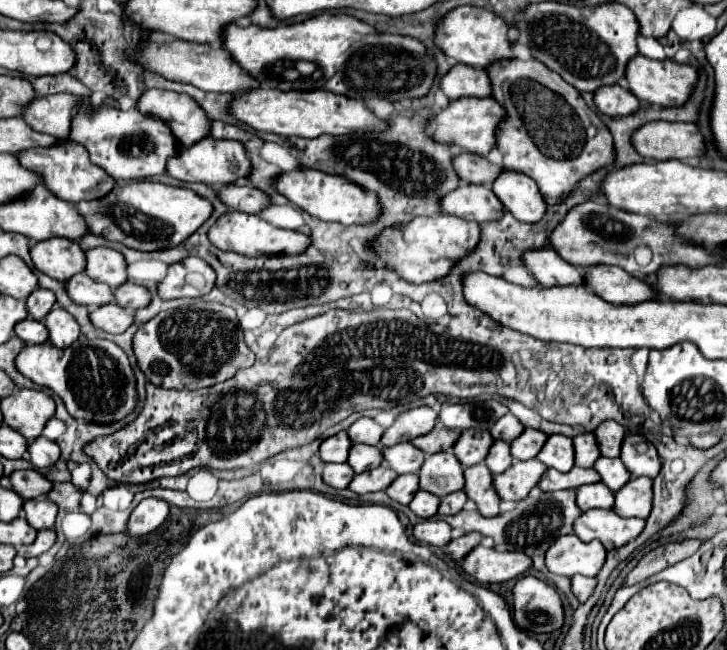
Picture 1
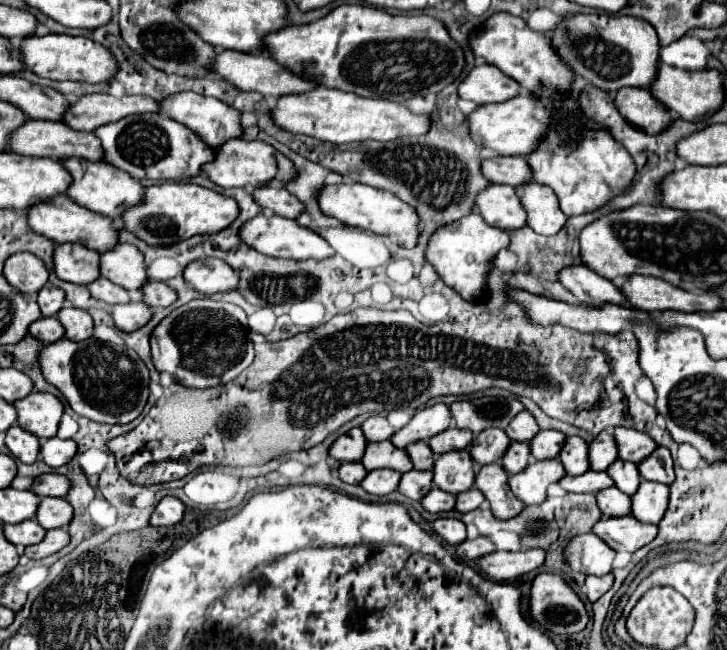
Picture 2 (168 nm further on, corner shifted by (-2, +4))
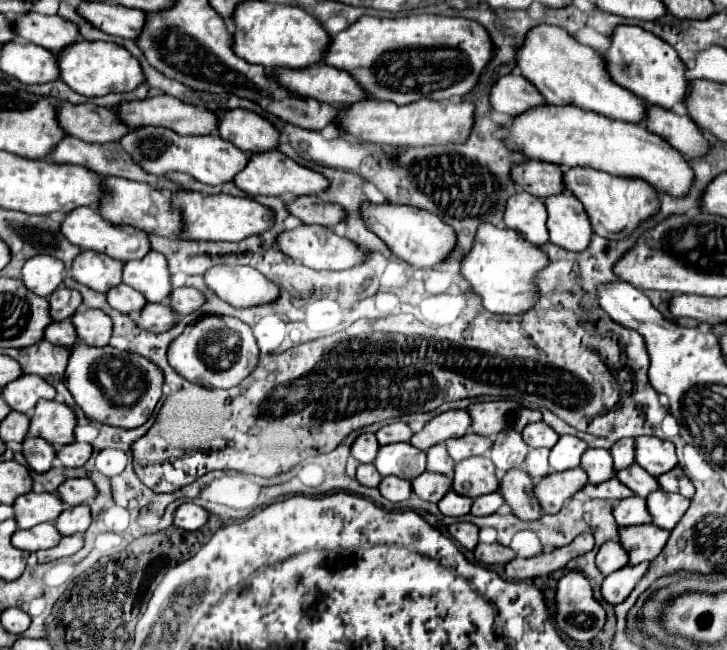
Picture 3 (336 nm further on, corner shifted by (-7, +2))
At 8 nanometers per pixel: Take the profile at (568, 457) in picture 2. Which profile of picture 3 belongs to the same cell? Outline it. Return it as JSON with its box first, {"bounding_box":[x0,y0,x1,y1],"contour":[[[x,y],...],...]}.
{"bounding_box":[580,449,614,483],"contour":[[[586,449],[582,455],[580,467],[588,473],[590,483],[602,483],[608,481],[614,475],[612,469],[612,457],[606,449]]]}

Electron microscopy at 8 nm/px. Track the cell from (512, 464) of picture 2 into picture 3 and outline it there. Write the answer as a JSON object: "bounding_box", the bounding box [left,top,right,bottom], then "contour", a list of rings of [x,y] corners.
{"bounding_box":[524,449,550,483],"contour":[[[530,449],[526,461],[524,461],[524,469],[526,473],[532,477],[534,483],[538,483],[544,475],[550,473],[548,467],[548,449]]]}

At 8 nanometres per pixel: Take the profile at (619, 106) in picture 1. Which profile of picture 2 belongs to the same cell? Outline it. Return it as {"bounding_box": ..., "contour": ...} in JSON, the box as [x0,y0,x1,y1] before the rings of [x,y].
{"bounding_box":[615,89,673,135],"contour":[[[621,89],[615,95],[615,105],[619,113],[629,123],[633,123],[633,127],[645,131],[647,135],[659,135],[673,123],[669,109],[663,103],[659,103],[649,89]]]}

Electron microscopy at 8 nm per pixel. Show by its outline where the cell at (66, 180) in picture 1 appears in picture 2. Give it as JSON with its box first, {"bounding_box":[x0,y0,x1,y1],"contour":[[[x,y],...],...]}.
{"bounding_box":[65,159,145,223],"contour":[[[67,159],[65,167],[73,177],[73,183],[67,191],[69,197],[75,203],[81,203],[81,207],[89,207],[95,213],[111,217],[113,221],[117,219],[117,223],[121,223],[123,213],[127,209],[131,209],[143,201],[145,187],[141,185],[141,181],[133,179],[125,171],[121,171],[109,163],[89,163],[87,159]]]}

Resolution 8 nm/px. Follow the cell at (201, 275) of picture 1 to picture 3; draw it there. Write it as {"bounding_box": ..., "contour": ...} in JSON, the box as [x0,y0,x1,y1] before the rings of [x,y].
{"bounding_box":[204,265,278,307],"contour":[[[214,265],[204,273],[204,283],[232,307],[264,305],[278,297],[278,287],[270,279],[242,265]]]}

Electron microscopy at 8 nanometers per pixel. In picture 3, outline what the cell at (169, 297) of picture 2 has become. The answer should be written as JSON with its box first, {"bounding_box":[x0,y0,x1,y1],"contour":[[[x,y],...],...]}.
{"bounding_box":[170,287,204,315],"contour":[[[180,287],[180,289],[172,289],[170,295],[170,307],[178,313],[178,315],[190,315],[196,313],[200,309],[200,305],[204,303],[204,295],[192,287]]]}

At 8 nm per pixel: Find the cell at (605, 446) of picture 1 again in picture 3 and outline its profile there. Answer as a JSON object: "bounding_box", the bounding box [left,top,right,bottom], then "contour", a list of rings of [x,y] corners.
{"bounding_box":[634,437,676,477],"contour":[[[638,437],[634,451],[636,463],[654,477],[670,471],[676,465],[674,445],[670,441],[658,437]]]}

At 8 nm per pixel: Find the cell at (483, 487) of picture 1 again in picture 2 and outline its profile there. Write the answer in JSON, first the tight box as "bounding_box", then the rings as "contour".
{"bounding_box":[475,463,525,519],"contour":[[[499,463],[481,467],[475,479],[475,487],[487,495],[485,499],[491,503],[491,511],[499,519],[511,519],[525,507],[525,503],[519,501],[509,489],[507,479],[509,473]]]}

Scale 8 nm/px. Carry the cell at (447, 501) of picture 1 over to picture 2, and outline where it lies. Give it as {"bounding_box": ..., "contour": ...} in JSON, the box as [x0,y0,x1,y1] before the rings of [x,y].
{"bounding_box":[455,489,485,513],"contour":[[[469,489],[469,491],[461,493],[461,495],[457,495],[457,505],[455,505],[455,509],[457,509],[459,513],[469,513],[469,511],[477,509],[483,501],[485,501],[485,495],[483,495],[481,491]]]}

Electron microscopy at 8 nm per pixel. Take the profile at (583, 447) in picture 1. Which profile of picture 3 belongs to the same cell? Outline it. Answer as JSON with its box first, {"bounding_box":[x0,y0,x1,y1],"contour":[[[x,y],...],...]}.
{"bounding_box":[610,439,634,471],"contour":[[[620,439],[610,447],[610,455],[614,457],[614,471],[620,471],[634,463],[634,439]]]}

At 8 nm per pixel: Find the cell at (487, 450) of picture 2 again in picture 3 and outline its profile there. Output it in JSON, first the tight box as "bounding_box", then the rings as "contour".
{"bounding_box":[490,429,528,471],"contour":[[[510,429],[494,437],[490,459],[498,469],[508,471],[512,467],[520,467],[526,459],[526,453],[528,453],[528,445],[522,441],[522,435]]]}

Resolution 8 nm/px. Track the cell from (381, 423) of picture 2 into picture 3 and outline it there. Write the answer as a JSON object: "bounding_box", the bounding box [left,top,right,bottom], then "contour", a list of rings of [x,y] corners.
{"bounding_box":[376,421,412,445],"contour":[[[394,421],[394,423],[380,427],[376,437],[378,437],[380,445],[390,445],[390,443],[398,443],[398,441],[408,441],[412,437],[412,431],[408,429],[406,423]]]}

